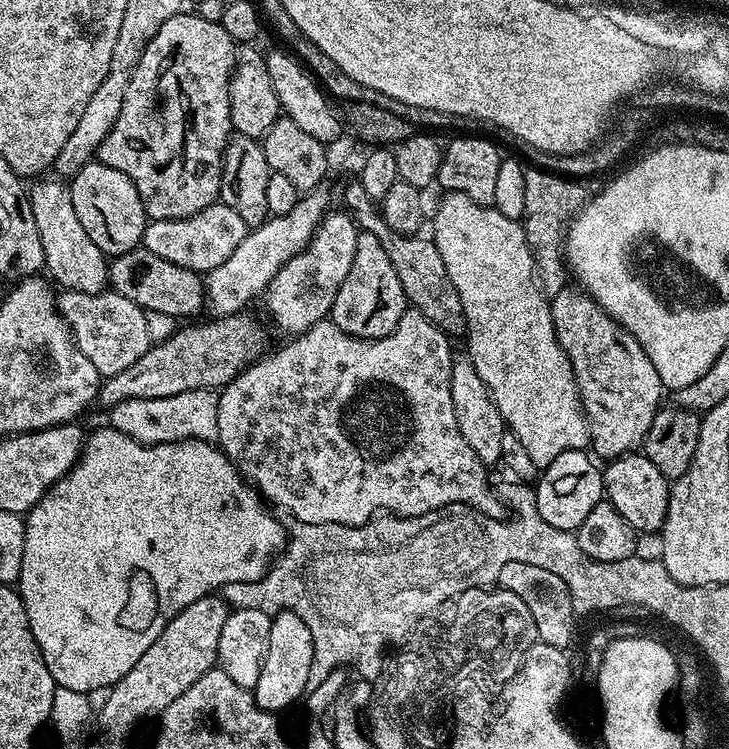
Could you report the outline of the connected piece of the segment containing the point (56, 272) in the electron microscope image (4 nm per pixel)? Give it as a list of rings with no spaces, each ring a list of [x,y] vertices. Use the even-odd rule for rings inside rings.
[[[41,179],[36,182],[41,184],[30,188],[34,221],[38,226],[38,237],[41,238],[45,256],[44,268],[57,285],[61,284],[59,286],[61,289],[96,296],[109,287],[109,257],[105,256],[102,250],[98,250],[98,246],[94,246],[94,241],[90,234],[86,234],[82,222],[78,222],[78,214],[74,214],[71,187],[63,179],[51,179]]]

